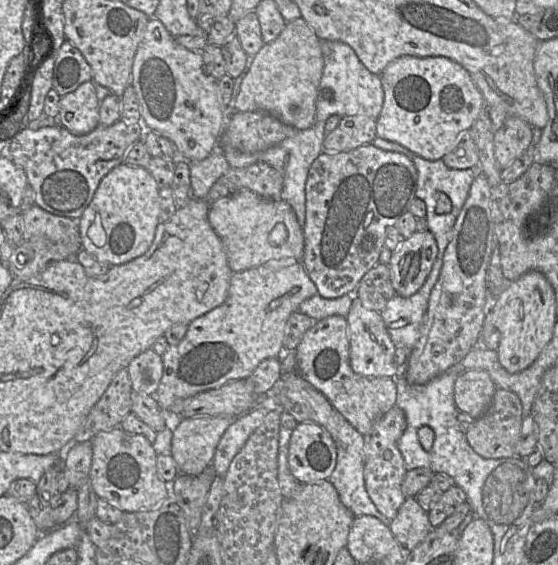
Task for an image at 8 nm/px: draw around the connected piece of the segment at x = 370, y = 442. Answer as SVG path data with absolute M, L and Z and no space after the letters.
M394 406L364 435L363 462L365 487L377 510L391 520L395 518L399 508L406 499L401 486L407 469L398 448L398 440L403 435L406 427L407 421L404 411Z

